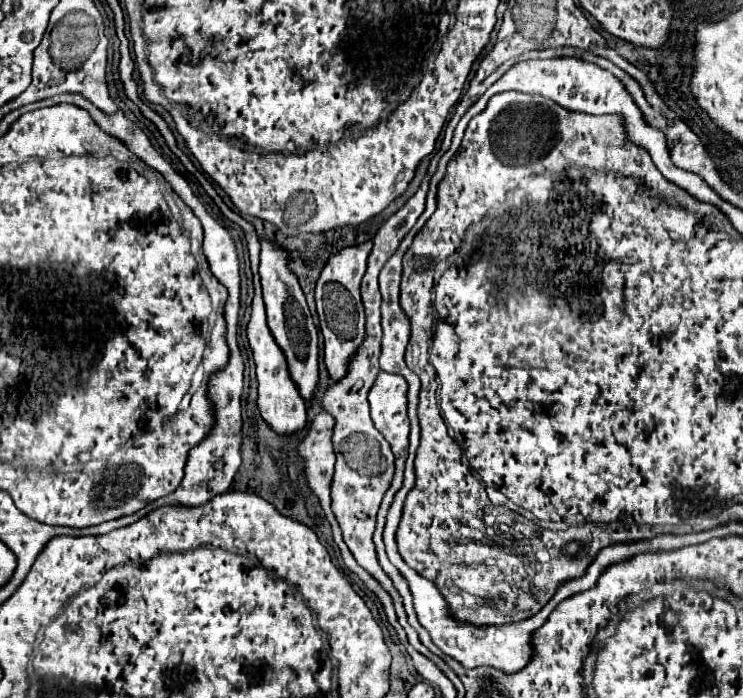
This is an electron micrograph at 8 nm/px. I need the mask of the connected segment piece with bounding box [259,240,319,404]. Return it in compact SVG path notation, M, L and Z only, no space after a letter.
M261 244L261 286L263 286L263 300L267 308L267 326L271 336L275 338L277 346L285 354L287 370L291 380L295 382L301 398L309 404L319 384L319 348L317 348L317 328L313 324L311 312L307 308L305 296L301 292L299 282L295 280L293 272L289 270L287 256L283 256L283 248L277 244Z

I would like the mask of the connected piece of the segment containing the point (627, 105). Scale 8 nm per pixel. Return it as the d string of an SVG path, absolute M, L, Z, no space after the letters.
M551 58L551 60L523 60L511 66L471 108L465 112L465 116L459 120L457 128L467 128L469 120L485 110L491 96L507 90L519 90L527 94L541 94L545 98L551 98L559 106L575 112L589 112L589 114L605 114L605 112L619 112L623 114L623 120L635 112L635 102L631 94L625 90L625 86L607 70L585 62L583 58Z

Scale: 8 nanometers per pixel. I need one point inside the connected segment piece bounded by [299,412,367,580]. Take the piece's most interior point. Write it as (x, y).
(316, 449)

